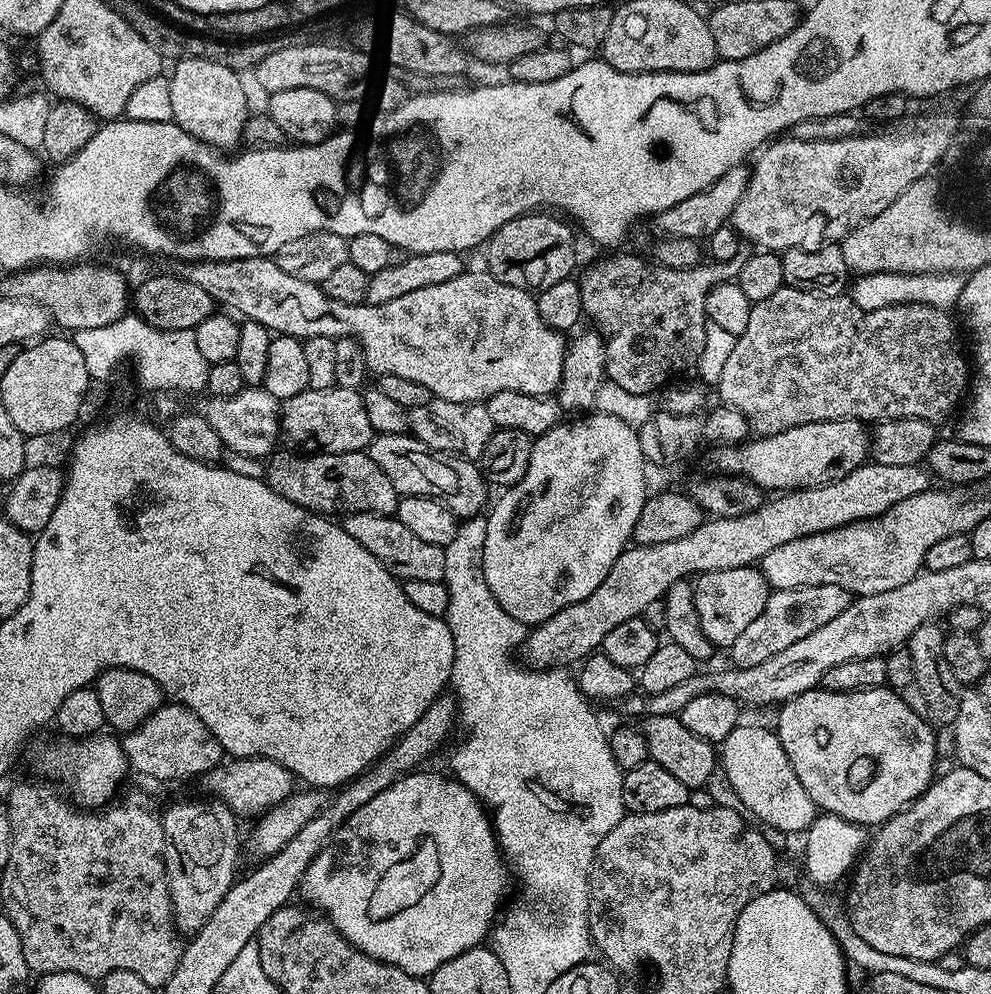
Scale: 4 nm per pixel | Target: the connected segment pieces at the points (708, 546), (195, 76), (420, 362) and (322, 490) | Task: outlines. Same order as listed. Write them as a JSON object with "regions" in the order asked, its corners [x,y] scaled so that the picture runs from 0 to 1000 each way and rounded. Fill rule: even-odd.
{"regions":[[[[873,465],[866,468],[854,481],[846,481],[837,487],[824,491],[804,491],[802,495],[793,495],[780,498],[780,503],[772,502],[761,513],[748,519],[725,519],[711,522],[700,537],[692,537],[692,541],[680,541],[680,545],[664,545],[663,547],[642,547],[631,551],[630,556],[616,569],[616,577],[607,581],[603,594],[595,598],[595,602],[587,602],[587,606],[579,606],[579,610],[571,610],[559,618],[551,626],[540,629],[530,639],[528,648],[525,649],[524,659],[529,659],[530,669],[544,672],[559,672],[562,670],[577,670],[588,665],[590,660],[597,659],[608,649],[612,638],[620,634],[620,630],[628,630],[628,626],[649,621],[652,610],[656,606],[668,604],[670,597],[680,586],[694,584],[706,578],[707,575],[720,573],[741,573],[742,571],[757,571],[766,568],[777,553],[785,549],[793,549],[793,545],[801,545],[805,541],[820,539],[826,535],[840,535],[855,527],[865,527],[867,523],[883,523],[884,520],[894,517],[898,509],[906,509],[914,501],[922,497],[930,497],[941,490],[942,480],[935,470],[928,467],[918,469],[894,469],[883,465]]],[[[188,58],[177,61],[175,72],[170,76],[172,87],[172,103],[176,115],[174,121],[188,135],[200,139],[205,145],[211,145],[219,151],[234,151],[238,144],[246,141],[246,129],[250,126],[252,110],[250,110],[250,97],[246,94],[246,85],[243,73],[232,70],[228,66],[220,66],[220,62],[208,62],[204,58]]],[[[253,258],[243,262],[196,262],[185,267],[184,276],[208,292],[219,307],[226,309],[227,306],[235,310],[230,312],[246,322],[268,328],[275,336],[307,340],[314,334],[316,338],[328,338],[334,342],[356,338],[365,348],[376,375],[414,380],[414,384],[430,388],[430,392],[434,392],[441,402],[478,406],[490,404],[498,396],[507,396],[507,392],[519,392],[523,396],[536,398],[556,398],[565,388],[571,355],[570,335],[558,330],[546,318],[538,295],[523,288],[511,288],[511,284],[503,284],[503,280],[490,272],[470,272],[462,276],[462,280],[442,284],[442,288],[426,288],[426,292],[414,292],[414,296],[406,296],[406,300],[398,300],[398,304],[388,306],[350,306],[337,304],[326,296],[320,297],[319,327],[315,331],[311,331],[313,287],[305,284],[305,280],[297,280],[297,276],[289,276],[279,267],[277,261]]],[[[280,453],[269,460],[268,482],[276,497],[285,497],[285,501],[332,521],[346,521],[358,515],[399,519],[405,500],[370,454],[319,453],[316,459],[298,459],[295,455]]]]}

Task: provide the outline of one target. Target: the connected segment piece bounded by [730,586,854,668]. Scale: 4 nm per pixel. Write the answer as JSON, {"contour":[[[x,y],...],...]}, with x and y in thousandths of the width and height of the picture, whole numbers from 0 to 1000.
{"contour":[[[809,590],[808,592],[789,592],[776,599],[773,610],[749,638],[739,647],[738,667],[748,672],[757,672],[773,666],[773,662],[781,662],[793,650],[805,646],[805,642],[813,642],[813,638],[821,638],[825,630],[834,630],[838,622],[846,622],[854,610],[860,608],[862,601],[850,590]]]}

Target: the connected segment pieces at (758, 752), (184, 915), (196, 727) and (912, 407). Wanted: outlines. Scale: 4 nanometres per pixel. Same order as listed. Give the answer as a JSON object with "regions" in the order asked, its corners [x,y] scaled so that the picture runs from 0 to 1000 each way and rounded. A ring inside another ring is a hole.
{"regions":[[[[749,726],[727,749],[727,771],[733,775],[741,797],[752,808],[756,820],[767,825],[768,830],[773,829],[787,837],[809,839],[823,824],[823,809],[806,787],[780,733]]],[[[217,803],[182,805],[165,815],[165,870],[174,904],[174,924],[183,940],[197,940],[220,915],[224,903],[240,884],[238,863],[242,857],[242,841],[238,838],[240,822]]],[[[166,706],[162,708],[161,713],[151,722],[147,722],[141,727],[134,736],[128,737],[123,744],[125,756],[129,758],[129,767],[134,774],[137,773],[145,781],[150,781],[153,785],[184,785],[188,781],[203,782],[208,777],[215,777],[216,774],[224,768],[227,768],[228,758],[226,752],[212,738],[208,726],[200,722],[186,708],[177,706]]],[[[792,288],[786,290],[777,300],[769,300],[759,308],[757,312],[757,324],[753,324],[753,332],[743,339],[741,352],[737,352],[737,360],[733,369],[729,371],[728,379],[720,386],[721,392],[727,393],[728,407],[745,412],[754,421],[760,436],[776,439],[785,437],[794,431],[809,429],[817,425],[829,425],[830,423],[867,423],[869,425],[887,425],[890,423],[909,423],[910,421],[926,421],[937,423],[940,427],[948,428],[965,410],[969,397],[974,397],[979,386],[979,362],[975,357],[975,350],[969,347],[969,338],[965,335],[965,326],[960,322],[958,315],[951,310],[938,307],[918,306],[916,314],[916,358],[908,359],[900,351],[900,334],[896,330],[888,330],[888,318],[879,314],[871,314],[861,304],[859,297],[827,298],[823,294],[811,294],[808,290]]]]}

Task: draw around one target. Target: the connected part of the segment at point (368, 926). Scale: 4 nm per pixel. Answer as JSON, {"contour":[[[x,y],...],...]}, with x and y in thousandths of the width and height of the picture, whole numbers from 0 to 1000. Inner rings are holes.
{"contour":[[[428,776],[413,777],[402,787],[385,795],[385,799],[373,803],[373,807],[366,809],[338,838],[339,849],[320,856],[311,866],[301,894],[302,900],[307,900],[306,908],[326,920],[343,937],[345,944],[349,944],[349,948],[365,956],[365,960],[383,966],[386,970],[402,972],[402,976],[410,976],[410,980],[425,984],[435,982],[438,976],[442,976],[442,972],[446,972],[446,968],[454,968],[454,964],[462,964],[462,960],[475,954],[483,954],[493,945],[503,926],[501,916],[504,915],[505,908],[509,905],[509,896],[513,893],[513,877],[515,881],[515,873],[505,856],[501,834],[496,831],[496,822],[492,814],[470,790],[455,780],[443,781],[440,777]]]}

